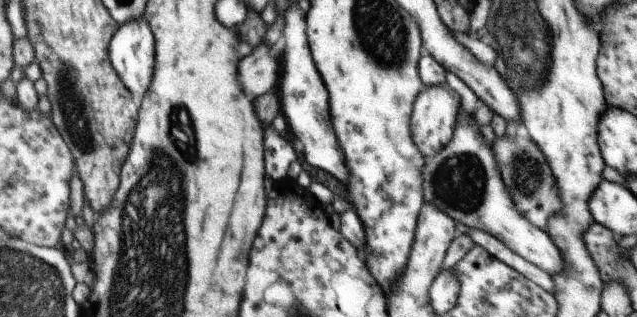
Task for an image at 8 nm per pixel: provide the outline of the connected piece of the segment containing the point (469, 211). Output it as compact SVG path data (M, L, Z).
M459 109L457 125L451 141L439 153L427 160L423 169L425 201L447 213L455 223L479 229L505 243L511 251L549 275L561 273L563 257L547 232L529 223L515 203L501 179L493 149L479 131L473 114Z

